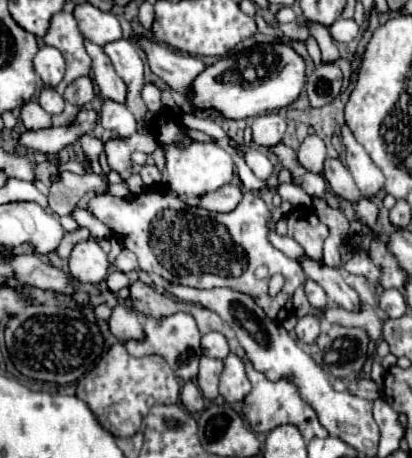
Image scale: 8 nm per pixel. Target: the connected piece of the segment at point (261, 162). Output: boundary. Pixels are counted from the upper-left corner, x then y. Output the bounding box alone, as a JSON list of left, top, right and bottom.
[241,145,275,179]

